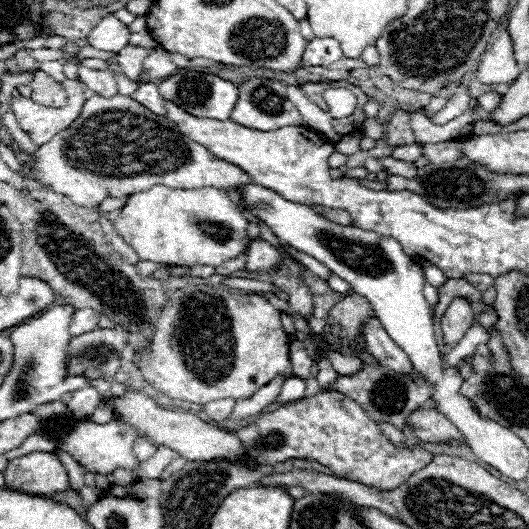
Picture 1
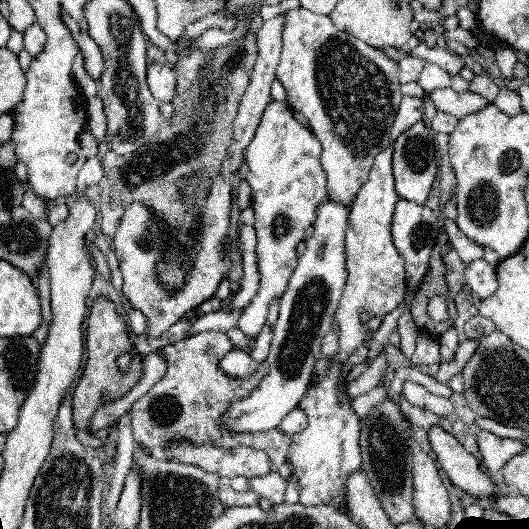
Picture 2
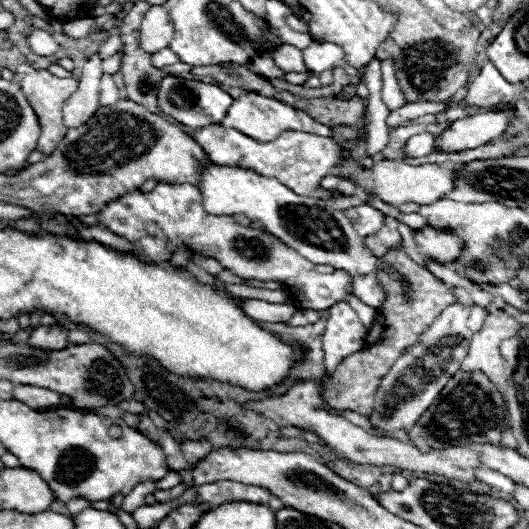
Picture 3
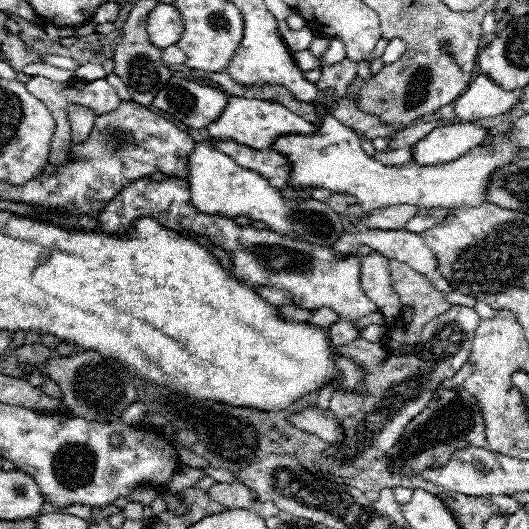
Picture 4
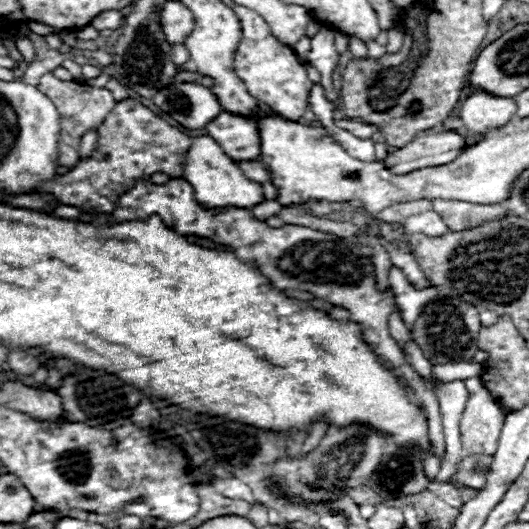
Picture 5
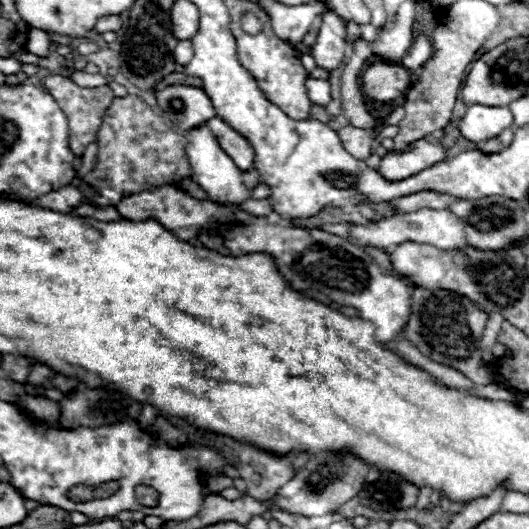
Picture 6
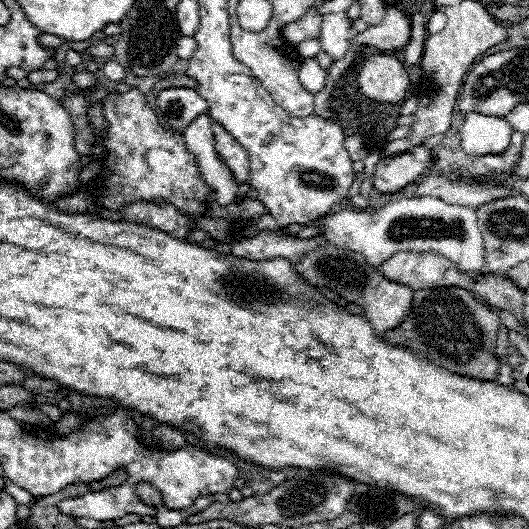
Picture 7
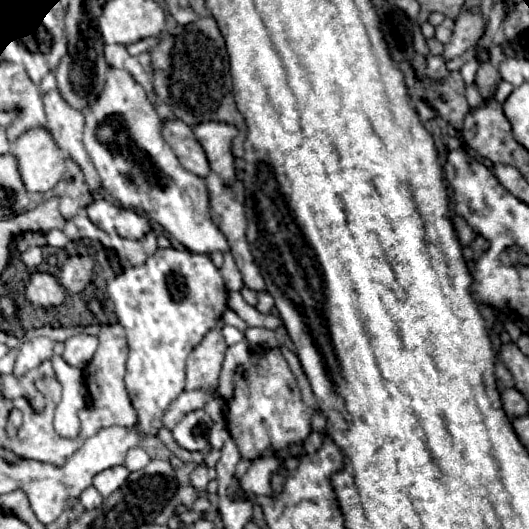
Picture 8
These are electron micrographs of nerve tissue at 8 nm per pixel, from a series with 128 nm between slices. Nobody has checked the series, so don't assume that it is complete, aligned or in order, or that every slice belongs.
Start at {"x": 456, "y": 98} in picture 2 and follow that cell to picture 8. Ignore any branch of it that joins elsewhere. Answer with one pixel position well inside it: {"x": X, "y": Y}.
{"x": 106, "y": 482}

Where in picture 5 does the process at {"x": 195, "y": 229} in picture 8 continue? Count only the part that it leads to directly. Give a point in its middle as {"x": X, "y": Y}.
{"x": 429, "y": 223}

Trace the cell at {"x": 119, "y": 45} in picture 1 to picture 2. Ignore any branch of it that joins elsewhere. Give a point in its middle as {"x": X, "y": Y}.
{"x": 452, "y": 64}

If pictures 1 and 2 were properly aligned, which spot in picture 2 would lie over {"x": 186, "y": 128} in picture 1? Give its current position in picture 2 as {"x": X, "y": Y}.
{"x": 382, "y": 160}

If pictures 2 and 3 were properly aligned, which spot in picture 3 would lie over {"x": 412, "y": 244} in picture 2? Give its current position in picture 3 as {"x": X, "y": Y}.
{"x": 275, "y": 116}

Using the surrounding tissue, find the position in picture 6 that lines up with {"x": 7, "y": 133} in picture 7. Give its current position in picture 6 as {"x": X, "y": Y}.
{"x": 7, "y": 133}

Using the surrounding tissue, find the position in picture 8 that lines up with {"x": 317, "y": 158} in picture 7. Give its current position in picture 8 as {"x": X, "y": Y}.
{"x": 148, "y": 288}

